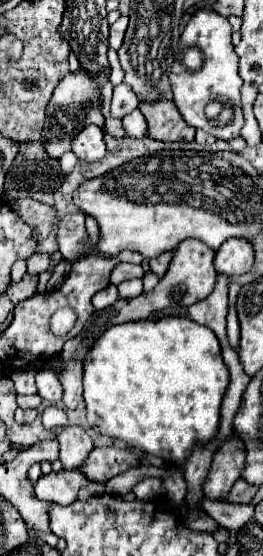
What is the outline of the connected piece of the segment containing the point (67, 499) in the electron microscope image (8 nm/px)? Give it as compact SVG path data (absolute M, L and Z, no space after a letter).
M73 469L73 471L43 475L35 485L35 495L43 501L67 505L67 503L73 503L73 499L77 499L77 493L81 487L89 487L93 495L105 493L105 485L91 483L81 475L79 469Z

